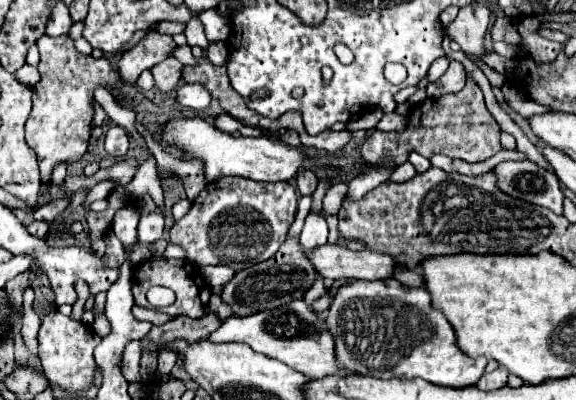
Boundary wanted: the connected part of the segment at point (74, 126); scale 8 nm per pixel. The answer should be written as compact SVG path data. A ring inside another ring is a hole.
M68 34L62 36L42 36L38 42L40 50L40 82L32 88L32 112L26 122L26 142L30 148L36 150L38 154L38 164L40 164L40 174L42 182L50 182L50 172L58 162L76 162L80 160L86 150L88 150L88 138L90 138L90 124L94 116L94 88L104 86L106 90L114 92L116 84L120 84L120 74L118 70L112 68L108 58L92 58L74 48L74 40Z

